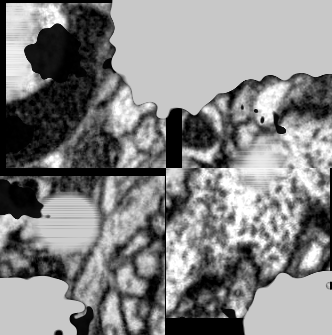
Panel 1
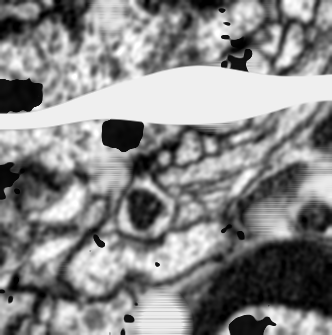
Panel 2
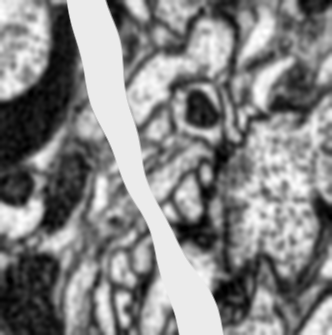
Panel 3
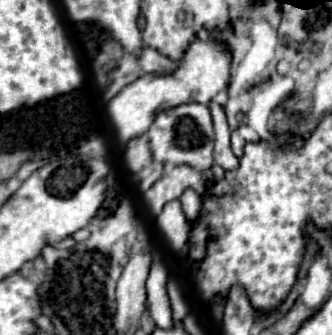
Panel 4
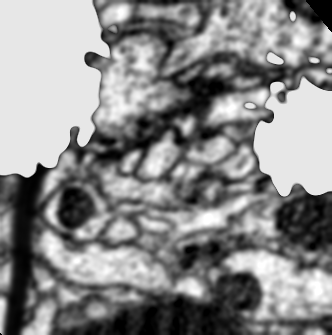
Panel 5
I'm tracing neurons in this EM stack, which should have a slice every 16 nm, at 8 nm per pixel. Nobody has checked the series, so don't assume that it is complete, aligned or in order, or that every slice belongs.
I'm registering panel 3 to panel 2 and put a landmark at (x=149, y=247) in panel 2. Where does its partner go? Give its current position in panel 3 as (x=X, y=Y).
(x=178, y=79)

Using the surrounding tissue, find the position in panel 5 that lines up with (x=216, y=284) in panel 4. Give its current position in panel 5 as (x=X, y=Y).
(x=172, y=89)

